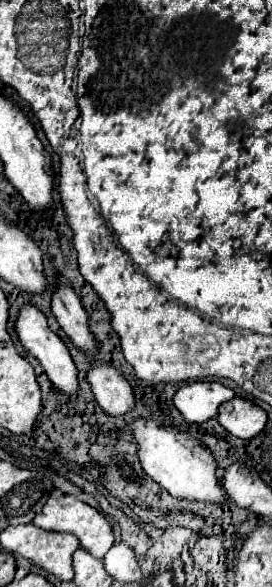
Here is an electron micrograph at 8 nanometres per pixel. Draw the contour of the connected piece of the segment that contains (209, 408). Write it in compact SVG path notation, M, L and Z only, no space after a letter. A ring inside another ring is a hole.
M195 381L183 385L173 403L189 423L205 423L217 415L221 403L233 399L235 393L217 381Z

